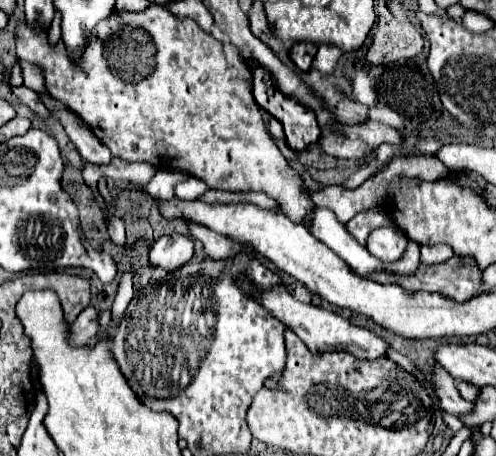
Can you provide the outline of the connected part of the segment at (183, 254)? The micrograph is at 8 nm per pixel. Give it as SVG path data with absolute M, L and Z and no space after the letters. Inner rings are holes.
M171 233L157 239L149 251L149 261L153 267L163 267L165 271L173 271L185 265L193 257L193 241L185 235Z

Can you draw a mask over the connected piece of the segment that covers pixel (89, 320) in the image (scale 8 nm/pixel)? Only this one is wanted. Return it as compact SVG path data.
M87 307L85 311L79 313L79 317L75 319L75 323L71 323L71 329L69 329L69 339L75 343L75 345L85 345L85 343L91 343L91 339L95 337L95 333L99 331L99 323L97 323L97 311L93 307Z

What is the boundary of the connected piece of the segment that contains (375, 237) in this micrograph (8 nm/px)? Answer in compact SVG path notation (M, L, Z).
M379 227L369 233L369 253L383 263L395 263L403 257L407 239L395 227Z

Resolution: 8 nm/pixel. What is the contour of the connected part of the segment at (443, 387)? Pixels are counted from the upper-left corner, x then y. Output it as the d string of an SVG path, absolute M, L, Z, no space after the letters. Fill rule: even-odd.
M435 365L433 371L431 371L431 377L433 377L433 383L435 383L435 389L437 389L437 397L441 401L441 407L447 411L447 413L453 413L453 415L461 415L461 411L469 411L469 407L473 407L473 403L465 401L455 383L453 383L453 377L441 367L441 365Z

